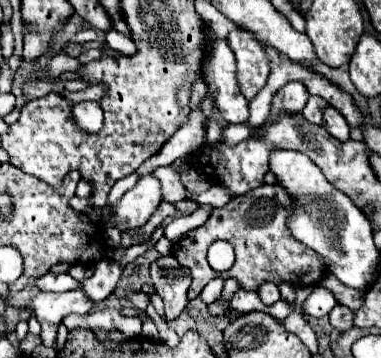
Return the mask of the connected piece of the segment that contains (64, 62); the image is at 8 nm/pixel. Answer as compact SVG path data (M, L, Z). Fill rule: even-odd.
M59 53L49 63L49 75L51 77L61 77L63 73L75 73L79 69L79 65L81 63L77 59L73 59L73 57L65 55L65 53Z

